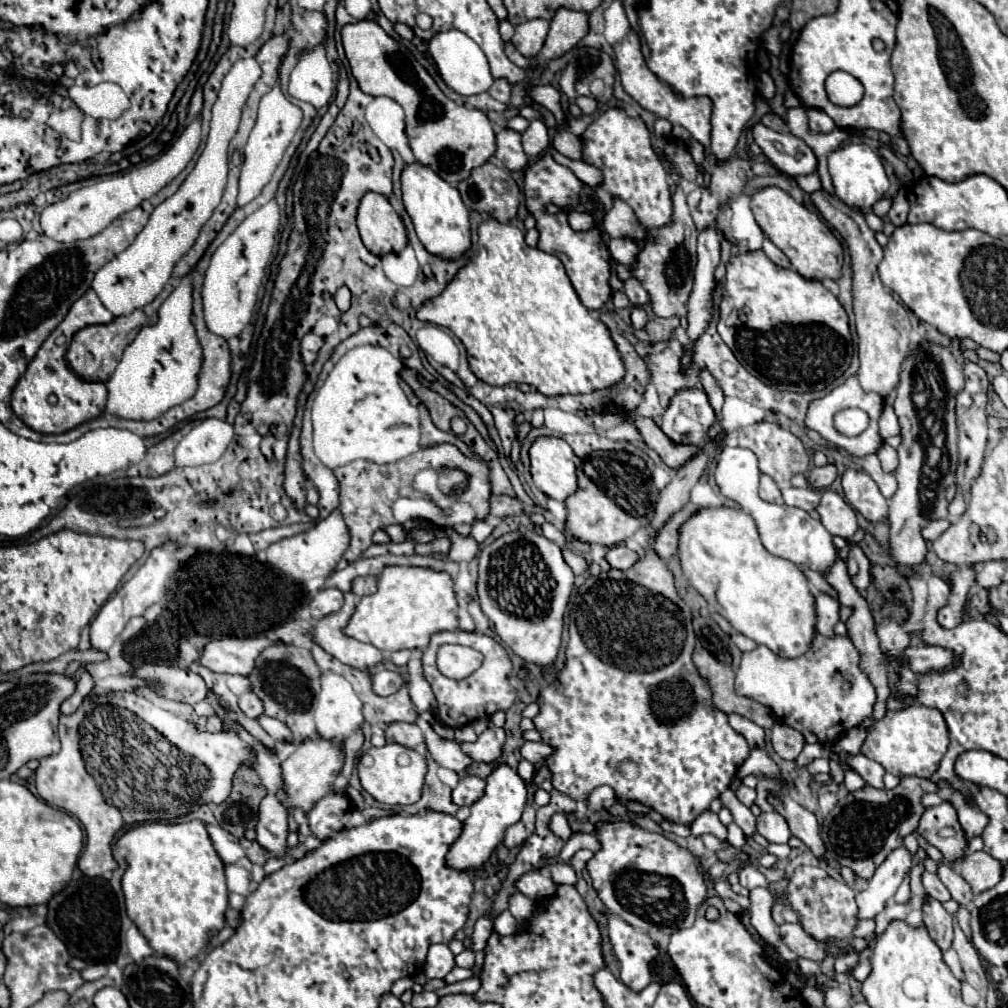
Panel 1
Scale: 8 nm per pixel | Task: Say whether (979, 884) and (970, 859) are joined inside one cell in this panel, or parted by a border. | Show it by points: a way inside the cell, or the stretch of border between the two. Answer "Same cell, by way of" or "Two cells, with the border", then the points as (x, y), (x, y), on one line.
Same cell, by way of (972, 872)

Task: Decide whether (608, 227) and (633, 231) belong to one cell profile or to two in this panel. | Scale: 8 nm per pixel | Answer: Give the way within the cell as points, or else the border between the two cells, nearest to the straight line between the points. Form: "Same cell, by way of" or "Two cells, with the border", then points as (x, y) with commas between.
Same cell, by way of (621, 223)

